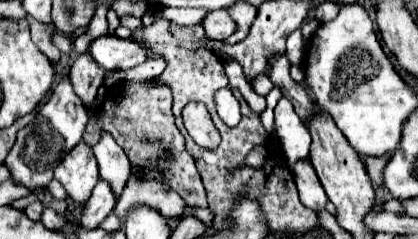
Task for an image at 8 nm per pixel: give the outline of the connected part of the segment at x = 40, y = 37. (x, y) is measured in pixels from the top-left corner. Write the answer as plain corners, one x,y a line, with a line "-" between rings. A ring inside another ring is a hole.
28,16
30,22
30,30
32,30
32,42
38,46
38,50
56,66
58,58
60,58
60,50
52,44
52,34
54,34
54,26
52,24
40,24
36,22
32,16

